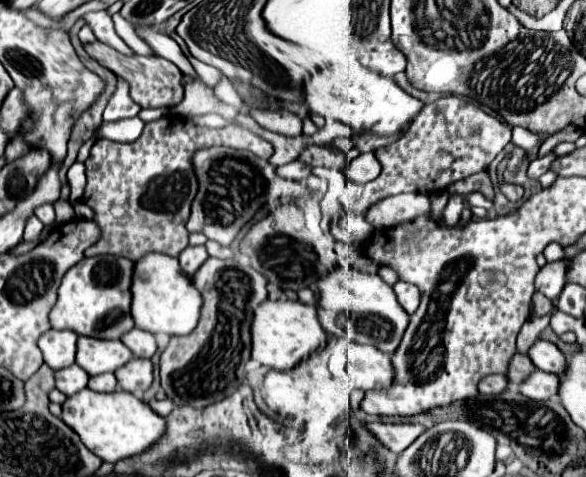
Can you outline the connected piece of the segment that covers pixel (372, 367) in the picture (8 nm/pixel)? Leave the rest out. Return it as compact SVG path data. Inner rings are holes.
M350 342L346 350L346 374L354 388L368 392L386 388L394 378L394 368L390 364L390 356L378 348Z

